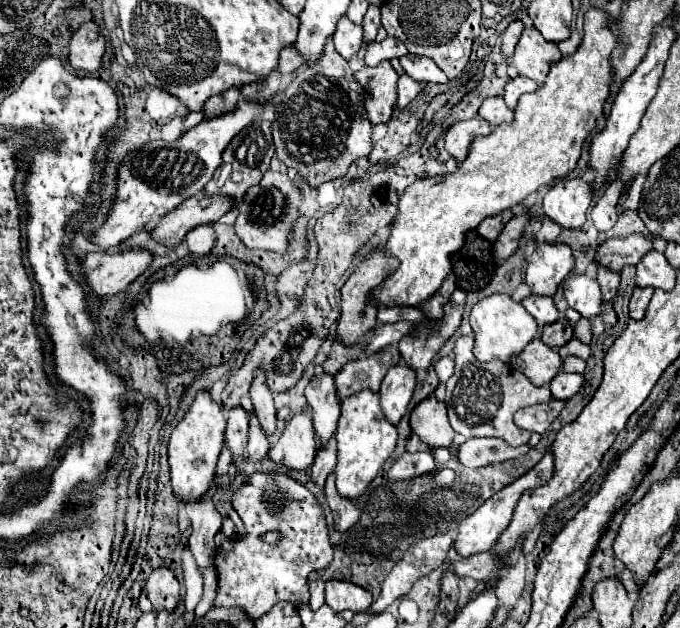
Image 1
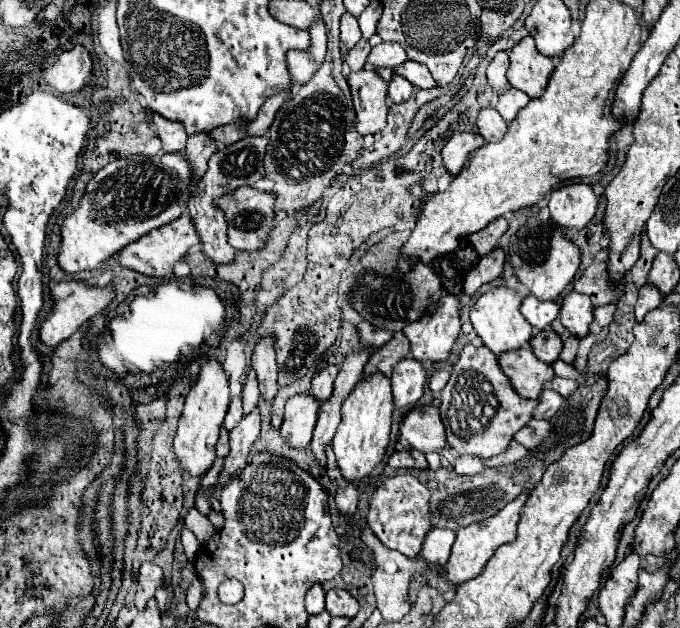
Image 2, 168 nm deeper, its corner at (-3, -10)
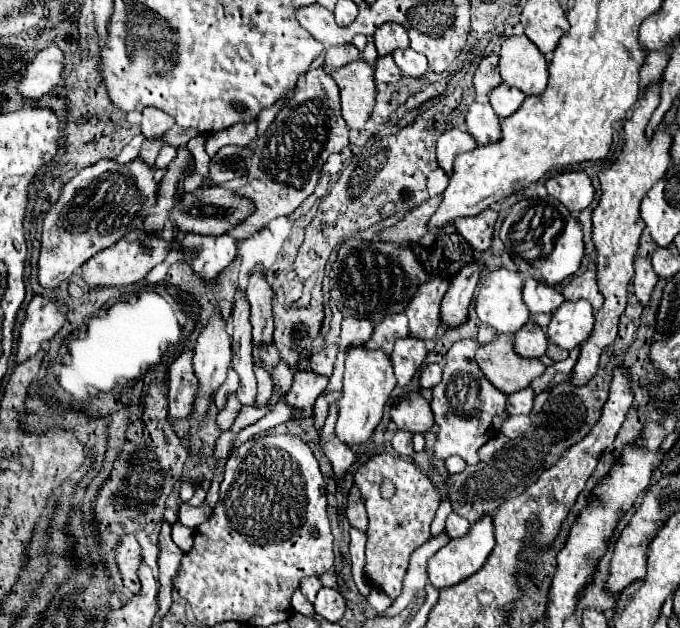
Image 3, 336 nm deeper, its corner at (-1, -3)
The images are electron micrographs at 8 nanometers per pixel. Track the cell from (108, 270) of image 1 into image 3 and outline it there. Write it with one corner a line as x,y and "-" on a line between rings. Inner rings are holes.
35,295
27,307
27,317
21,325
19,343
17,343
17,363
33,357
43,343
51,341
55,333
65,325
67,313
59,313
59,303
53,299
45,299
43,295

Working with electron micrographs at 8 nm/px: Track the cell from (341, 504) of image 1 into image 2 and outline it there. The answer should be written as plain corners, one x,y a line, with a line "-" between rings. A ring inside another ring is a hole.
327,446
325,452
327,452
327,474
329,474
329,478
333,480
333,484
335,484
335,488
337,488
335,502
337,502
337,506
339,506
339,510
341,510
343,514
353,514
355,508
357,508
359,490
357,490
355,484
351,484
349,480
343,478
331,446

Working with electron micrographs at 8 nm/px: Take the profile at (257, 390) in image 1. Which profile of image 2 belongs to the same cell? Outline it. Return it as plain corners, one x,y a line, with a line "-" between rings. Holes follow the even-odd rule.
261,334
257,338
257,346
253,350
253,368
257,372
261,394
267,402
273,402
277,394
277,362
275,362
275,348
273,348
275,336
273,334

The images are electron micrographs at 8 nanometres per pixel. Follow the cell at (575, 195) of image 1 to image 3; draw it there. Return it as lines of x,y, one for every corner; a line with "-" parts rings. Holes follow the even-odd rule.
563,171
545,183
549,197
559,199
571,213
581,213
591,205
595,189
583,171

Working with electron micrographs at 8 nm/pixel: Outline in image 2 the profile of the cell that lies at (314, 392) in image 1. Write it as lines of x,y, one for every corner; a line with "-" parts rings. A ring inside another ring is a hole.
327,366
327,368
323,368
319,374
315,374
315,378
313,378
313,382
311,382
311,392
319,398
319,402
321,400
327,400
327,396
331,396
331,392
333,392
333,382
335,382
335,376
337,376
337,372
339,372
339,368
337,366

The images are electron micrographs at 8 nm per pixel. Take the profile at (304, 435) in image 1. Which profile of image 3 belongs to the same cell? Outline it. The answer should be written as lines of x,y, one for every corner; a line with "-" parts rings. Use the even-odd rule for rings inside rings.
297,371
293,375
293,385
289,393
281,397
285,405
295,411
293,419
309,419
313,415
313,401
325,391
329,379
309,371

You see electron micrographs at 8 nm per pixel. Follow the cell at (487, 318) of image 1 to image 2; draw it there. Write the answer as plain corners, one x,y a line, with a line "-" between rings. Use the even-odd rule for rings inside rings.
495,286
495,288
487,290
471,306
473,328
493,354
501,354
501,352
507,352
507,350
521,348
523,344
527,344
531,340
533,328
531,328
531,324
527,324
527,320
521,314
519,306
521,306
521,296
515,290
507,288
507,286

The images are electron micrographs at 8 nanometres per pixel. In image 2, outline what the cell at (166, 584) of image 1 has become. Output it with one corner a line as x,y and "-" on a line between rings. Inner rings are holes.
141,562
139,574
137,574
137,594
135,594
135,608
143,610
147,606
147,600
155,596
157,586
163,584
163,572
153,562

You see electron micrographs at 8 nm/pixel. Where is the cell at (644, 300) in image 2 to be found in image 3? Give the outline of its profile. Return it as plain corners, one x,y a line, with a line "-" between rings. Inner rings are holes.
635,259
635,277
633,277
633,285
635,285
635,295
641,301
641,305
647,305
647,301
651,299
651,293
657,285
657,275
651,267
649,259

